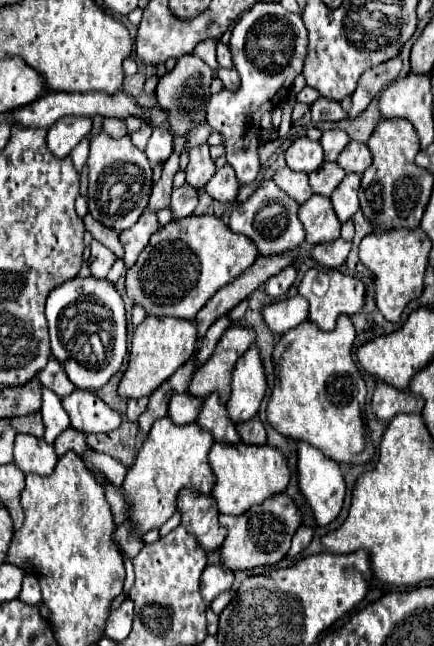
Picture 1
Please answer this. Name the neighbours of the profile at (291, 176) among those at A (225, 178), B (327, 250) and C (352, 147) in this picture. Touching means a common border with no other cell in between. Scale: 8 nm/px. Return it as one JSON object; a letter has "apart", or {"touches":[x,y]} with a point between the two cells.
{"A":"apart","B":"apart","C":"apart"}

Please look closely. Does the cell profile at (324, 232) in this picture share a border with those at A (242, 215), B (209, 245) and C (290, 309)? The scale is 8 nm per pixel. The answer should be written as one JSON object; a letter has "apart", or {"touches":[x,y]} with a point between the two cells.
{"A":{"touches":[301,222]},"B":"apart","C":"apart"}

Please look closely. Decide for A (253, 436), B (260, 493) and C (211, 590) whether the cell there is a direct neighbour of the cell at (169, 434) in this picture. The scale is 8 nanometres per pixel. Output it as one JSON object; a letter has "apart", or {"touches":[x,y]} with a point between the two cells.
{"A":"apart","B":{"touches":[210,466]},"C":"apart"}

